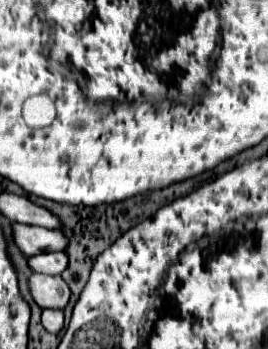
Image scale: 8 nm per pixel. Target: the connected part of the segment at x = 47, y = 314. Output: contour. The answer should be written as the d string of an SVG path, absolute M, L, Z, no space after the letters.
M44 309L42 311L42 325L50 333L58 333L64 327L64 313L60 309Z

